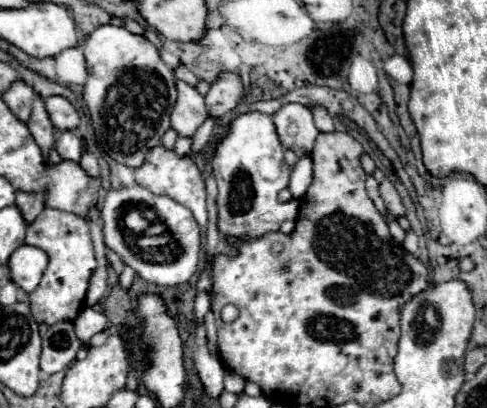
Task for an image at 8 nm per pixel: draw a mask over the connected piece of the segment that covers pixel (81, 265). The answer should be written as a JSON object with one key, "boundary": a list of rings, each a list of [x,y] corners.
{"boundary":[[[45,207],[41,215],[37,215],[37,219],[29,225],[25,243],[43,249],[49,257],[49,265],[41,277],[39,291],[33,291],[29,295],[33,317],[37,319],[37,323],[45,323],[45,325],[59,323],[61,319],[73,321],[77,313],[85,307],[87,285],[97,267],[87,219],[75,213],[65,213],[65,211]]]}

